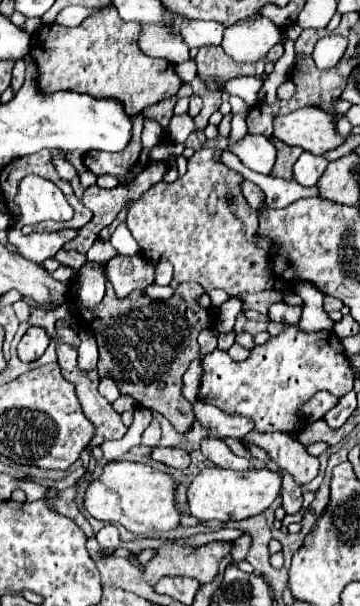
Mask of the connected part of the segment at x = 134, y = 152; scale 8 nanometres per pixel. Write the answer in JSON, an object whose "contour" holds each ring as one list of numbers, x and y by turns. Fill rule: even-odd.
{"contour":[[132,116,132,138,128,146,122,152,102,152,102,150,90,150,84,156,84,164,90,172,96,176,100,174,114,174,120,178,126,178,128,170,138,162,140,156,140,132,142,132,144,116]]}

